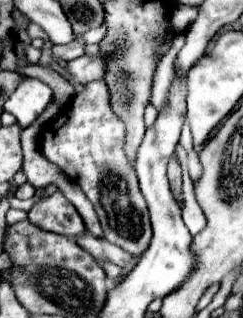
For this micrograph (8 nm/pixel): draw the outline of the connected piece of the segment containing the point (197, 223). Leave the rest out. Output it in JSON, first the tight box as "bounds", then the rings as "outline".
{"bounds":[176,147,206,235],"outline":[[[178,147],[176,153],[178,153],[178,159],[180,159],[182,168],[182,196],[184,199],[182,215],[184,215],[184,223],[186,223],[188,231],[190,231],[192,235],[196,235],[196,233],[200,233],[200,231],[206,227],[206,217],[204,217],[200,205],[196,203],[196,199],[194,199],[192,193],[190,193],[190,189],[192,189],[192,179],[190,179],[187,167],[188,154],[182,147]]]}

